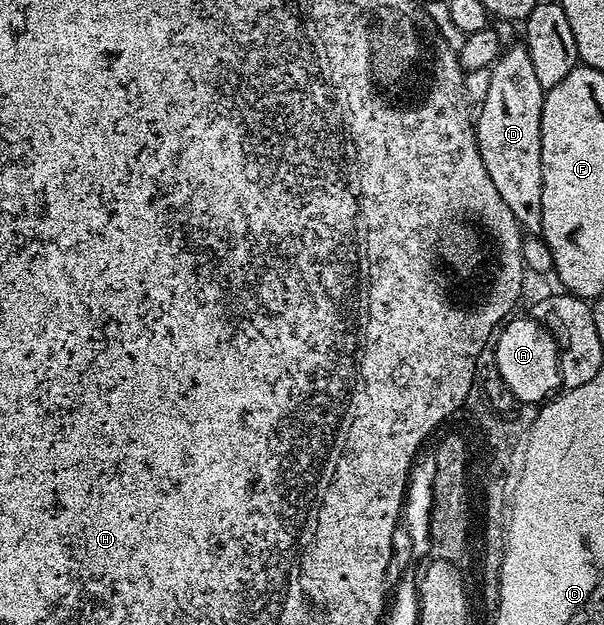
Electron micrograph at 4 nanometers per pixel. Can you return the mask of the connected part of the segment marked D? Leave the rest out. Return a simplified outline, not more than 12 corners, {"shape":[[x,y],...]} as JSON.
{"shape":[[527,46],[492,64],[478,153],[521,228],[542,225],[542,105]]}

